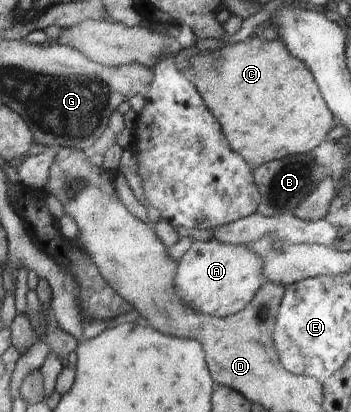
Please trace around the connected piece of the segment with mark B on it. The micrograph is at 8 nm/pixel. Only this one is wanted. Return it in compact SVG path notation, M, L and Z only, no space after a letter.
M294 154L289 157L275 159L264 165L253 167L252 173L260 192L260 204L256 212L264 217L277 215L293 215L295 207L314 191L323 180L331 177L330 170L314 162L307 154Z

